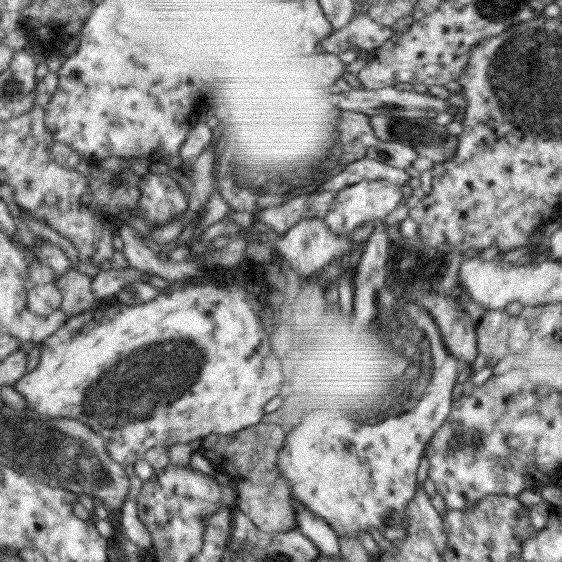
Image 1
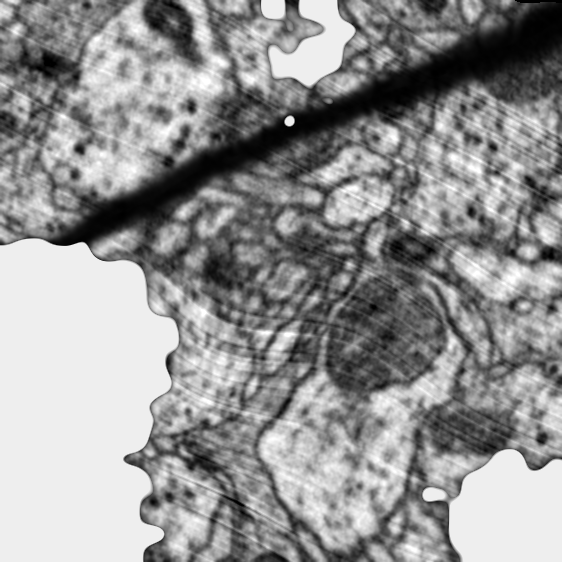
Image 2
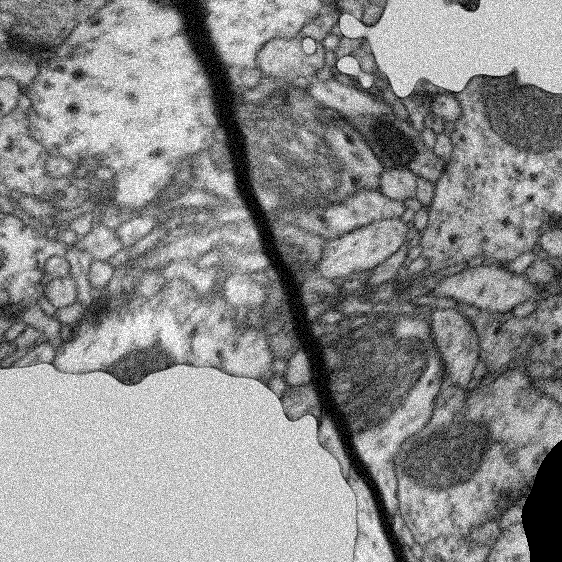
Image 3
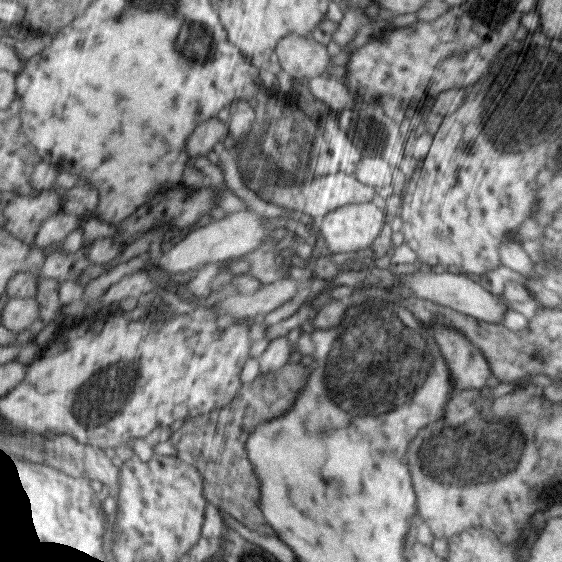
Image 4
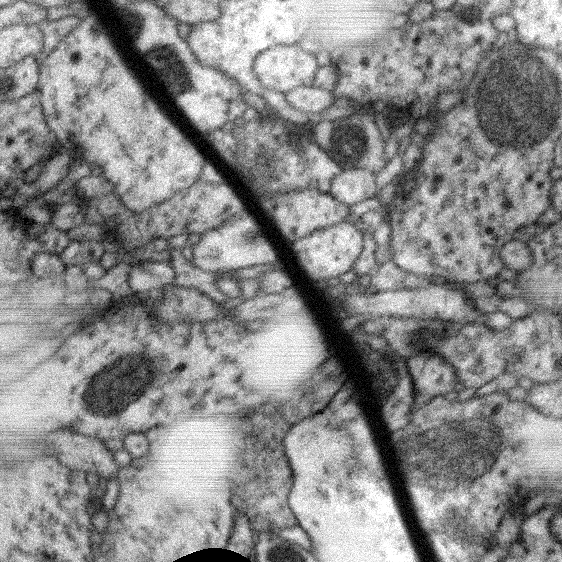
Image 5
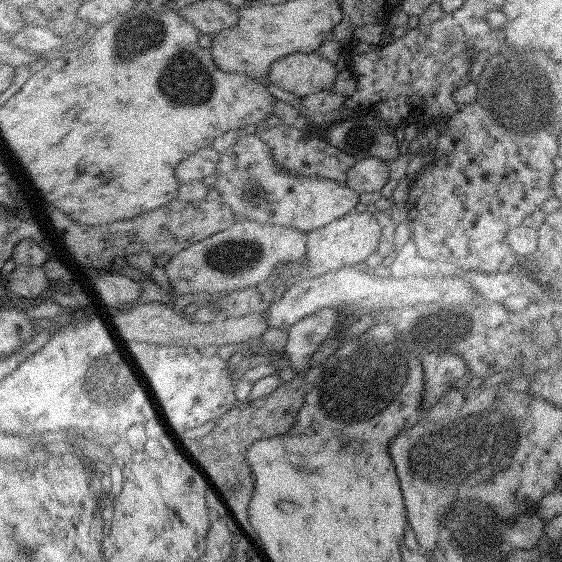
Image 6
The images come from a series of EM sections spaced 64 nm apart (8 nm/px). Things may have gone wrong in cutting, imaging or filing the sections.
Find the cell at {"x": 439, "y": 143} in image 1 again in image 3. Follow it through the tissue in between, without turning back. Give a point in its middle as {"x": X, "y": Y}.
{"x": 393, "y": 143}

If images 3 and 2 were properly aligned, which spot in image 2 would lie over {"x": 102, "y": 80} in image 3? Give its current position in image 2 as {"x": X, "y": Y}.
{"x": 107, "y": 102}

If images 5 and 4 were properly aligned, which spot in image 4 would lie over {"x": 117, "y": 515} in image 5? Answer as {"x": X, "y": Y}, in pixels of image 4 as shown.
{"x": 115, "y": 514}

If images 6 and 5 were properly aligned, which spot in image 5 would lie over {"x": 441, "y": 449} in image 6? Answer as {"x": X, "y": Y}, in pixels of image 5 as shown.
{"x": 422, "y": 452}

